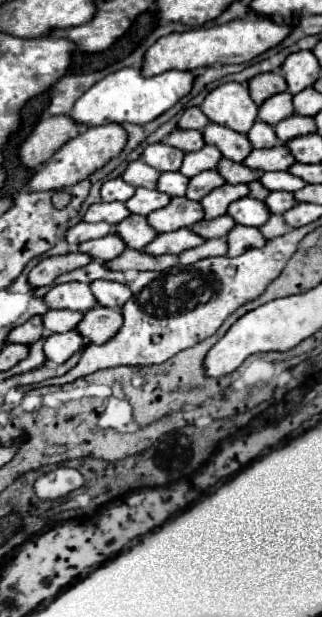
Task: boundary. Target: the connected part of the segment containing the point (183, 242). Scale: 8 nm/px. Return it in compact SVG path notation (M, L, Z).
M191 228L185 230L173 230L173 232L165 232L159 234L151 244L147 244L143 250L153 254L153 256L161 256L161 254L181 254L189 248L201 246L205 242L205 238L201 238L199 234L195 234Z

